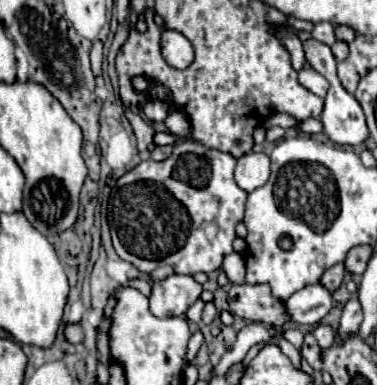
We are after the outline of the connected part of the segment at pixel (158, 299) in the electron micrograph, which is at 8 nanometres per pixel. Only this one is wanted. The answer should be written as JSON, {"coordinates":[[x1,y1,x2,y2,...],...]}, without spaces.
{"coordinates":[[168,276,166,280,154,282,152,296,150,296,150,310,158,318,170,318,170,316,184,316,184,312,200,298,202,286,192,276]]}

